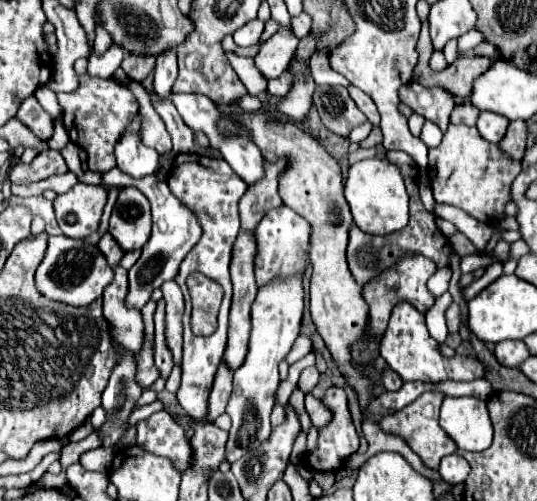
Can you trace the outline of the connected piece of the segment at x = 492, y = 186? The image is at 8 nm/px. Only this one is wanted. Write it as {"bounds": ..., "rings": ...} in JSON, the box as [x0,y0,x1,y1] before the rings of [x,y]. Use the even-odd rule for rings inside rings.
{"bounds":[429,125,521,223],"rings":[[[449,125],[439,147],[429,149],[429,175],[435,203],[463,209],[483,223],[497,223],[511,201],[511,183],[521,171],[521,161],[511,159],[499,145],[485,141],[477,127]]]}

